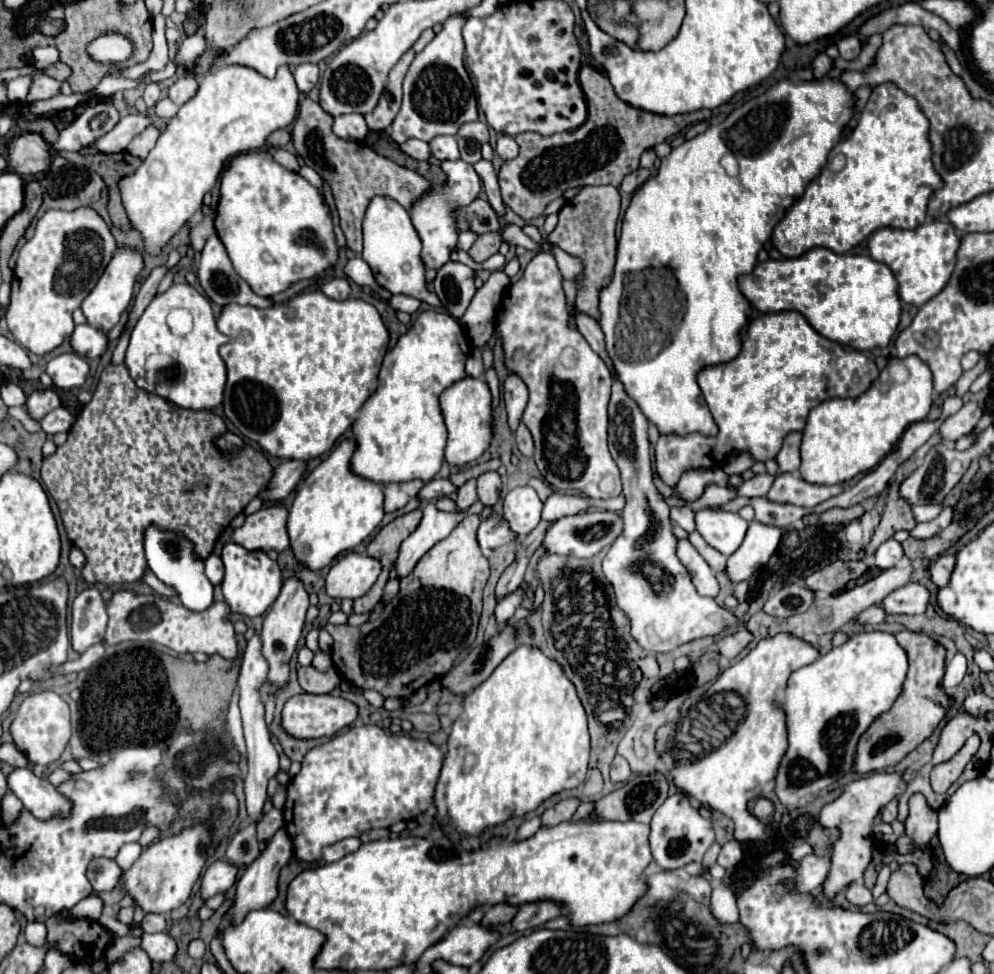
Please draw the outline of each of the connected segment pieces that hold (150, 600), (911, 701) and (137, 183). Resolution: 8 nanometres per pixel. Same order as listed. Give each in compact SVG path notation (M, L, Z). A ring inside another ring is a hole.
M118 590L110 602L108 610L108 630L104 636L106 644L120 644L126 640L152 640L158 642L178 654L220 654L226 660L234 660L238 656L238 646L234 638L234 624L228 620L228 606L224 602L214 602L210 608L202 612L192 612L182 604L160 598L160 596L144 596L132 590Z
M898 632L896 638L898 644L908 652L910 668L904 680L904 688L892 704L892 708L872 722L872 726L866 730L866 734L862 734L856 746L854 772L858 774L884 770L900 762L908 752L912 752L922 740L926 740L932 734L938 722L946 716L946 708L950 706L950 698L940 688L946 650L930 636L918 632Z
M222 66L220 70L208 72L200 80L196 96L190 98L178 110L178 114L164 124L160 138L146 156L146 160L142 160L142 164L132 174L124 176L118 182L124 210L128 214L132 228L140 232L146 254L158 256L162 248L168 244L168 240L194 216L194 212L202 208L204 194L218 182L224 162L228 162L230 156L258 150L266 142L268 134L272 134L278 128L286 128L294 120L298 110L298 96L300 92L288 66L278 68L272 80L244 66Z

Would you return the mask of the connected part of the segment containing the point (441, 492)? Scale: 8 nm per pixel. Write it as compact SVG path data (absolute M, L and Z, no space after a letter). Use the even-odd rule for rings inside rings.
M434 478L430 482L426 482L422 486L422 490L416 494L416 498L422 502L430 502L430 500L438 500L442 496L450 496L454 490L458 490L448 478Z

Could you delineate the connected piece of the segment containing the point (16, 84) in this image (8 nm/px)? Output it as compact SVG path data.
M32 74L30 76L20 76L20 78L12 80L8 84L8 100L10 102L24 102L26 92L30 88L30 82L32 82Z

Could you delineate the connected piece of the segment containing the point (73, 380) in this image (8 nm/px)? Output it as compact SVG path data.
M70 352L70 354L56 356L48 364L46 372L54 380L56 388L62 388L62 390L80 388L88 376L88 362L82 356Z

